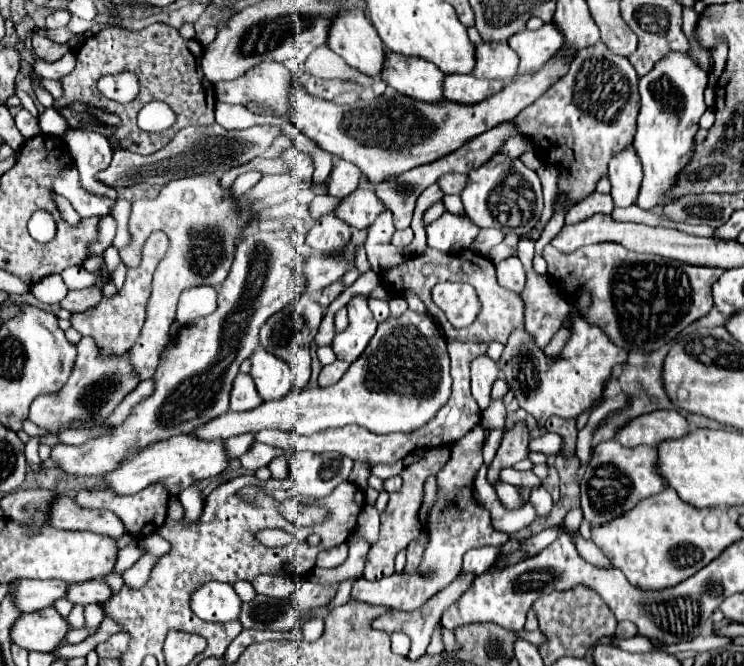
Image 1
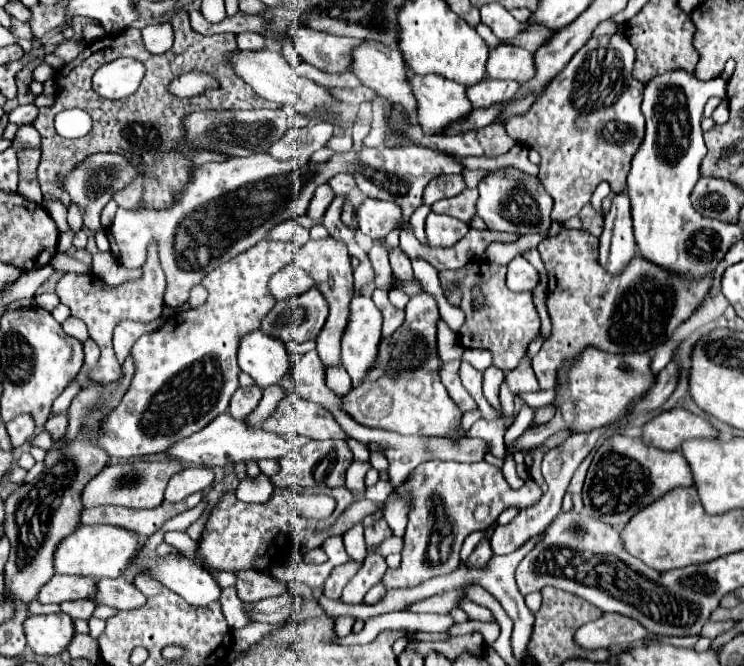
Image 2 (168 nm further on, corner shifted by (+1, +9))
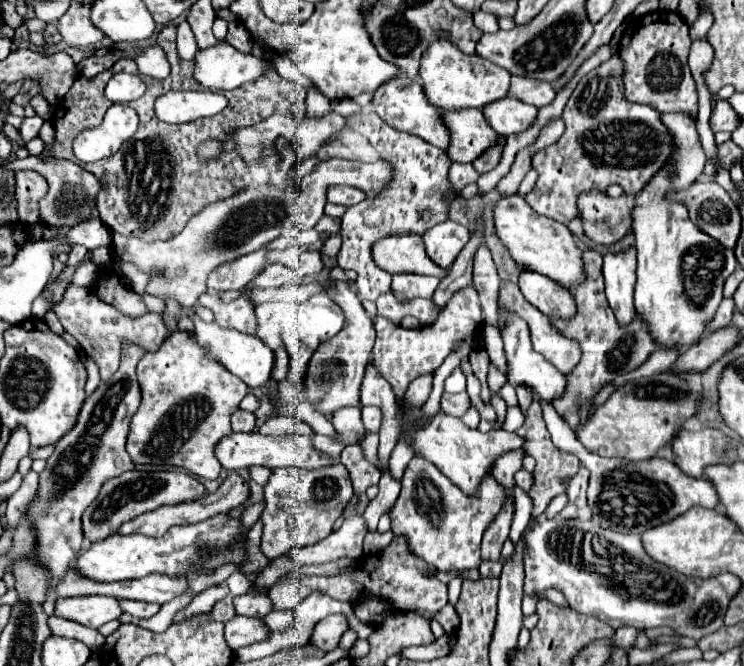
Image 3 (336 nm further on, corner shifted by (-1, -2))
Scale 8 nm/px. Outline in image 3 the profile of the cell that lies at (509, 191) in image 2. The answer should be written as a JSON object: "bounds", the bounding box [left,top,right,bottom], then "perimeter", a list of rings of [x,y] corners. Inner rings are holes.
{"bounds":[492,194,582,286],"perimeter":[[[520,194],[500,198],[492,206],[492,214],[494,214],[494,228],[496,228],[500,242],[506,246],[506,250],[518,264],[526,264],[530,266],[532,272],[544,274],[564,286],[578,284],[578,280],[582,280],[580,250],[576,248],[572,234],[564,224],[558,224],[534,212],[530,204],[524,200],[524,196]]]}

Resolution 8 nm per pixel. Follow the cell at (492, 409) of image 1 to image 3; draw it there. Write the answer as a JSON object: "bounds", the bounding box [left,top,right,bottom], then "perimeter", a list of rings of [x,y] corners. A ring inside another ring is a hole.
{"bounds":[540,400,718,534],"perimeter":[[[540,400],[540,404],[542,404],[542,416],[546,428],[552,434],[552,442],[560,450],[576,454],[580,462],[590,470],[588,506],[602,528],[610,528],[622,534],[642,534],[648,528],[664,524],[674,516],[686,512],[686,508],[690,506],[704,506],[704,508],[718,506],[718,494],[714,492],[714,486],[708,480],[692,478],[684,474],[674,462],[666,458],[652,456],[650,460],[634,462],[624,458],[604,458],[588,452],[578,440],[574,440],[568,422],[562,420],[556,408],[546,400]]]}

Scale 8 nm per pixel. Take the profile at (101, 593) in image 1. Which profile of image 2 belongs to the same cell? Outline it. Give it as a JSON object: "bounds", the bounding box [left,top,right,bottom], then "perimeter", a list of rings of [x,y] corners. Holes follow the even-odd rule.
{"bounds":[96,577,146,609],"perimeter":[[[126,577],[100,579],[96,603],[116,607],[116,609],[138,609],[146,603],[146,597]]]}

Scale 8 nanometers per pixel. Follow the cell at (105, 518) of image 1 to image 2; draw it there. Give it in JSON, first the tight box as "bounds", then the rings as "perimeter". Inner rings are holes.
{"bounds":[82,493,204,537],"perimeter":[[[192,493],[180,503],[170,503],[162,501],[162,505],[154,509],[128,509],[128,507],[94,507],[94,509],[84,509],[82,511],[82,523],[84,525],[98,525],[98,523],[108,523],[108,525],[118,525],[128,531],[134,531],[142,537],[150,537],[158,527],[162,527],[168,519],[174,515],[198,505],[202,501],[204,493]]]}

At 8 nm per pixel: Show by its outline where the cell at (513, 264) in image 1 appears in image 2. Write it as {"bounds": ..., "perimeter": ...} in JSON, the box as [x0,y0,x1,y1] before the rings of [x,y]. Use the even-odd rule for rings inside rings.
{"bounds":[506,255,538,291],"perimeter":[[[518,255],[508,263],[506,283],[512,291],[532,291],[538,285],[538,271],[524,257]]]}

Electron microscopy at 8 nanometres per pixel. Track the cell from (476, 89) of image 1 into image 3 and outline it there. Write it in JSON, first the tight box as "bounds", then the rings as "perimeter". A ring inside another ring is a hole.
{"bounds":[482,96,538,136],"perimeter":[[[504,96],[500,100],[494,100],[482,108],[482,114],[486,116],[486,122],[504,136],[510,136],[514,132],[526,130],[536,116],[538,108],[524,104],[518,98]]]}

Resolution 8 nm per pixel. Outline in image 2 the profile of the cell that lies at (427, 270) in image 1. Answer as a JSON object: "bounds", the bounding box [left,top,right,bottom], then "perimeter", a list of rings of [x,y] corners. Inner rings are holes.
{"bounds":[438,261,540,371],"perimeter":[[[470,261],[458,271],[440,271],[438,273],[442,289],[452,287],[458,281],[462,289],[462,305],[460,309],[466,313],[466,323],[458,333],[458,341],[462,347],[470,349],[488,349],[492,353],[492,361],[496,367],[504,371],[512,371],[518,361],[526,355],[528,345],[540,337],[540,317],[532,301],[532,293],[514,293],[506,287],[506,267],[490,265],[486,261]],[[472,287],[478,287],[484,293],[484,303],[480,309],[472,307]]]}

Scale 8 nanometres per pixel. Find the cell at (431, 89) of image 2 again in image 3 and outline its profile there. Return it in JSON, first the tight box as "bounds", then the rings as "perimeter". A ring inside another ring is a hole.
{"bounds":[440,108,498,162],"perimeter":[[[478,108],[440,110],[440,114],[450,134],[446,154],[452,162],[472,162],[474,156],[480,156],[494,140],[498,140],[498,134],[488,126]]]}

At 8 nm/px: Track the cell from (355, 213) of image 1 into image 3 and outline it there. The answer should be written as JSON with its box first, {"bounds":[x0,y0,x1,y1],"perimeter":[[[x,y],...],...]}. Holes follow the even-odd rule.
{"bounds":[372,232,446,276],"perimeter":[[[408,232],[408,234],[394,234],[374,242],[372,246],[374,262],[394,274],[394,272],[416,272],[428,276],[446,276],[446,270],[436,266],[424,248],[422,236]]]}

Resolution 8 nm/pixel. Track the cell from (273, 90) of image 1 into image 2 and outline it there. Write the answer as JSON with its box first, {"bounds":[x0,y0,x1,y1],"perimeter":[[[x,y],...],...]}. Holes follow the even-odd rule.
{"bounds":[236,33,266,51],"perimeter":[[[238,33],[236,35],[236,43],[240,49],[246,49],[246,51],[256,51],[256,49],[264,49],[266,47],[266,41],[262,35],[256,35],[256,33]]]}

